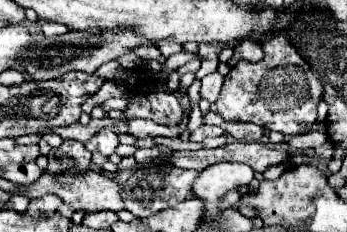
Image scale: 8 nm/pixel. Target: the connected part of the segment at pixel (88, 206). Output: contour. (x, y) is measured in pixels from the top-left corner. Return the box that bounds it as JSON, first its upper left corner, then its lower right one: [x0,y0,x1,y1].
[18,169,122,213]

